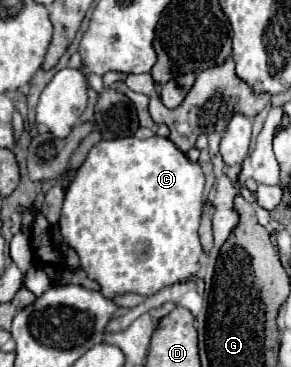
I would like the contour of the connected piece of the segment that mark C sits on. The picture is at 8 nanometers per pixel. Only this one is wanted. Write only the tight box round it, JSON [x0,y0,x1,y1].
[60,137,206,299]

